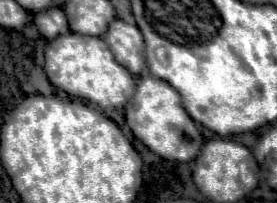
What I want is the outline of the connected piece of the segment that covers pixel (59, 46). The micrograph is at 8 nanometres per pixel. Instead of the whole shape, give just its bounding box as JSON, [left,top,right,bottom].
[44,32,134,110]

